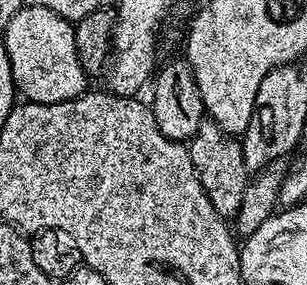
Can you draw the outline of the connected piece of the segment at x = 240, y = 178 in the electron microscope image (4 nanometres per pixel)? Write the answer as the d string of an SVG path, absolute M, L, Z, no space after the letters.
M206 117L198 125L198 133L194 133L187 149L190 161L194 161L198 181L202 181L206 197L210 197L210 205L214 205L214 209L226 221L231 220L242 209L242 197L246 197L246 189L250 182L243 142L237 136L226 133L222 125Z

